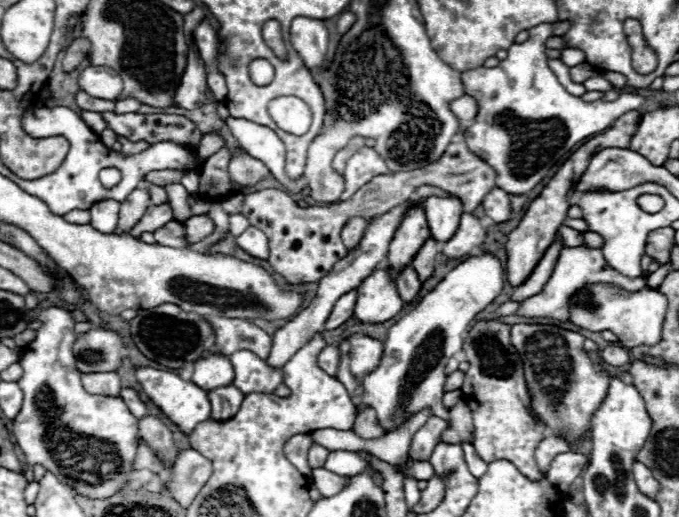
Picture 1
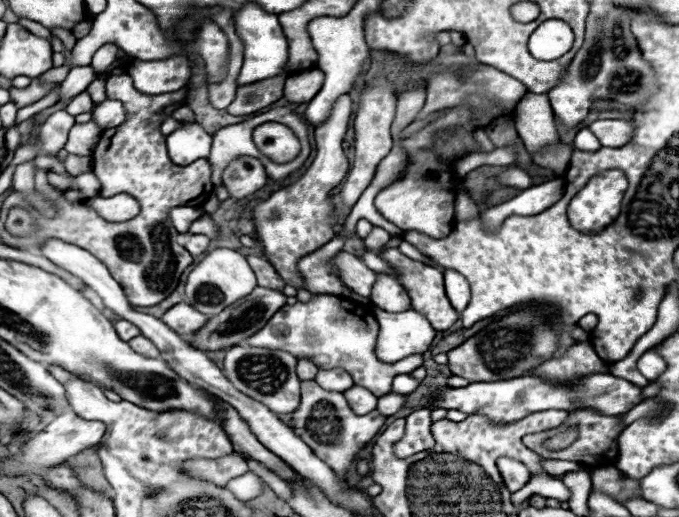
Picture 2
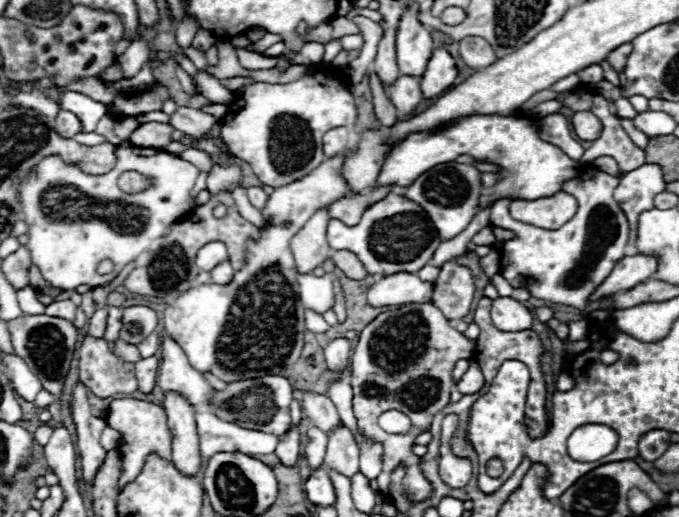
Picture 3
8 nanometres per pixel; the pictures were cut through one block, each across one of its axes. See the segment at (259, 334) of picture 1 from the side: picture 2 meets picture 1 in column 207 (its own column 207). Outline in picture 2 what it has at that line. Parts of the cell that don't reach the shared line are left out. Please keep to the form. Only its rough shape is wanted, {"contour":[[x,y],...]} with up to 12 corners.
{"contour":[[186,302],[172,306],[162,316],[182,338],[200,330],[206,314]]}

